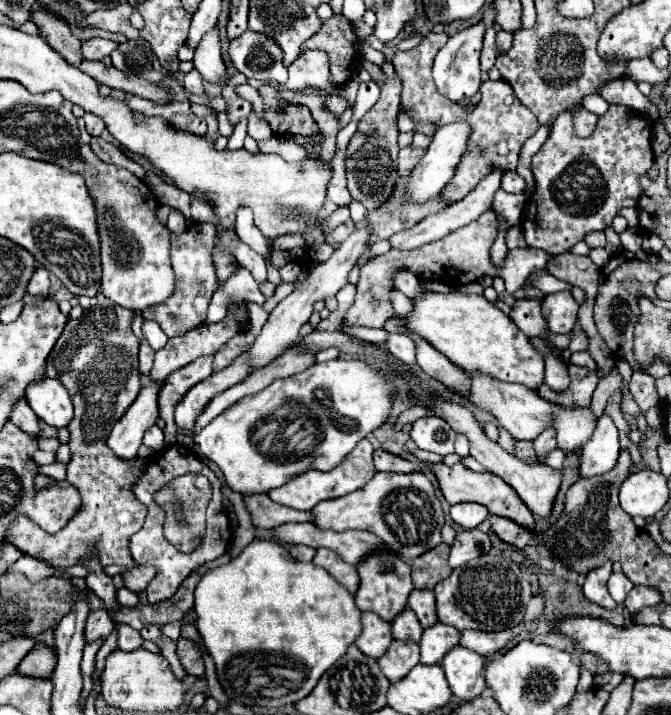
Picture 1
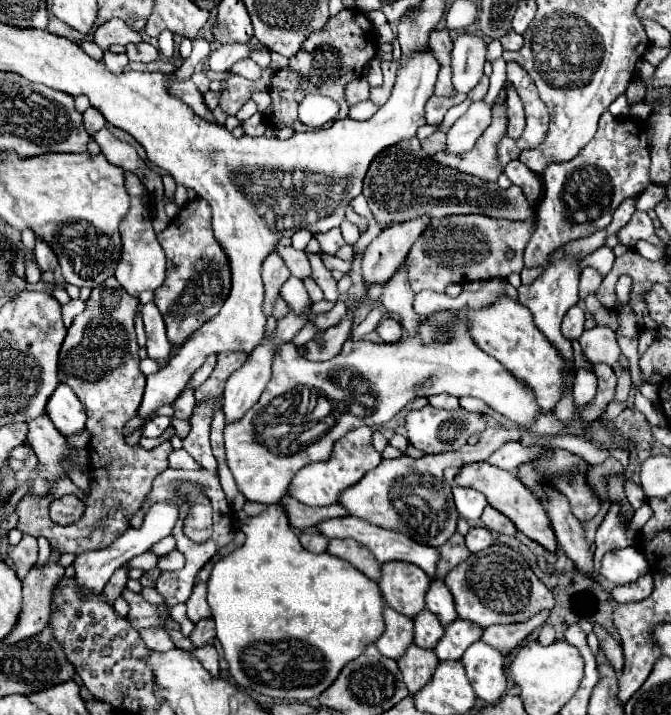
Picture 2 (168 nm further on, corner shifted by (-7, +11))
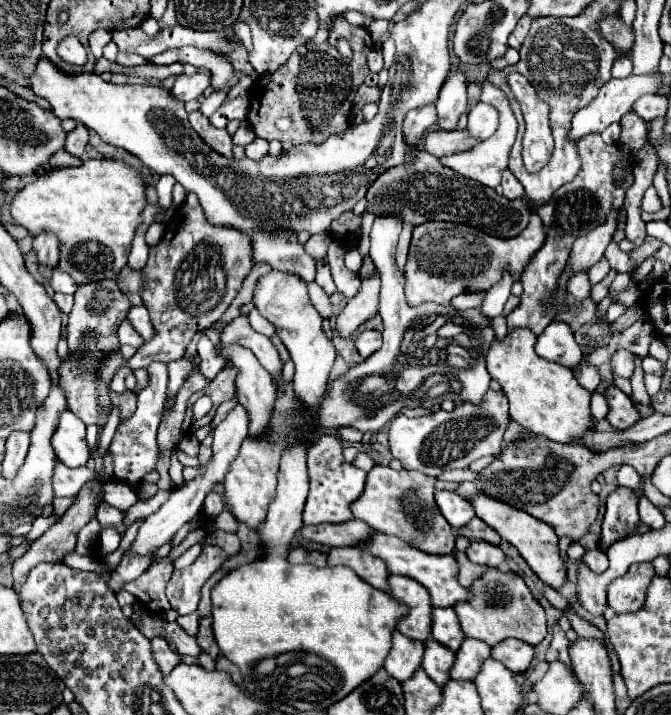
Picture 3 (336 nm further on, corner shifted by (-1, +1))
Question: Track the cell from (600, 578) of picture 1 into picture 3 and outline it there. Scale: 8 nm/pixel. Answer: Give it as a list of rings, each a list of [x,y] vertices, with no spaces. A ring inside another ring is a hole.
[[[619,487],[607,497],[607,511],[603,519],[603,533],[601,533],[601,551],[607,551],[609,545],[615,541],[631,535],[637,531],[639,513],[637,513],[637,497],[631,489]]]

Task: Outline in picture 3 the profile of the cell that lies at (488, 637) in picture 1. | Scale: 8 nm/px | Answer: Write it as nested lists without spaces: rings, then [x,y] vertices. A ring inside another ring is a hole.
[[[505,639],[491,647],[491,657],[501,661],[509,671],[521,673],[533,659],[533,647],[521,639]]]

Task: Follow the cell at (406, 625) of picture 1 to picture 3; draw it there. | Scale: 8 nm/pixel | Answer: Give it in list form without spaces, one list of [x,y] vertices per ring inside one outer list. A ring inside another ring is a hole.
[[[435,639],[425,641],[425,653],[423,653],[421,667],[437,685],[449,679],[449,667],[453,665],[453,659],[455,659],[455,653],[449,651],[449,647],[437,643]]]

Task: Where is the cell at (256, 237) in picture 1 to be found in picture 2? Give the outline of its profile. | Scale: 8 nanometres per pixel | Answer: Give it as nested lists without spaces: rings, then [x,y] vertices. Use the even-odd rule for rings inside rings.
[[[277,247],[275,251],[287,261],[291,275],[295,275],[299,279],[311,279],[311,263],[309,263],[305,251],[297,251],[293,247]]]

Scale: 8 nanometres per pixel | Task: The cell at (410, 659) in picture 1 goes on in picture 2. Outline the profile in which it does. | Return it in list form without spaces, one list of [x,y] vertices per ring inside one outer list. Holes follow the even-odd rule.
[[[411,645],[407,653],[397,661],[397,665],[403,673],[409,693],[415,695],[417,689],[421,689],[431,679],[431,673],[435,673],[435,665],[439,665],[439,659],[431,649],[419,649],[417,645]]]

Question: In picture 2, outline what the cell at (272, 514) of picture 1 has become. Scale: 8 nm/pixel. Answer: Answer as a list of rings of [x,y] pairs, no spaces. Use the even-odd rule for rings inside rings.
[[[285,497],[283,507],[287,511],[287,517],[291,521],[291,525],[295,529],[313,529],[317,527],[321,521],[333,519],[333,517],[345,517],[349,515],[347,509],[343,505],[331,505],[331,507],[307,507],[299,501],[295,501],[293,497]]]

